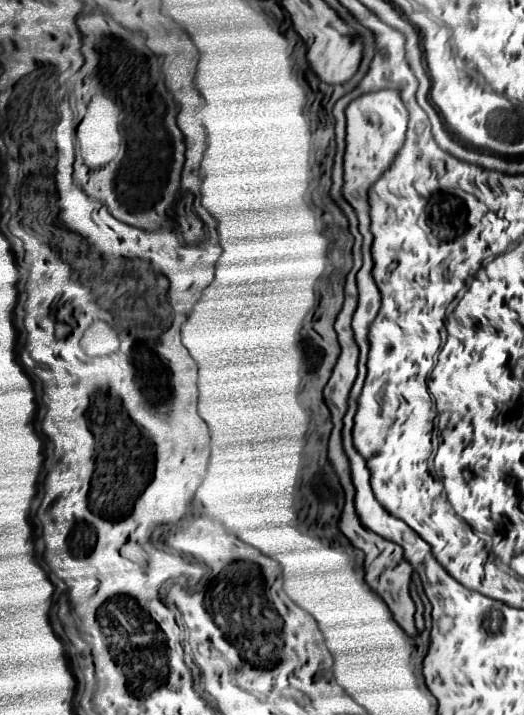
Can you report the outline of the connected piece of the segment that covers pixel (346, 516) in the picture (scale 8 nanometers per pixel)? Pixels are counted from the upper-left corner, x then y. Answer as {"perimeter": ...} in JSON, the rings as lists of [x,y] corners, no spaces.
{"perimeter":[[[339,471],[339,483],[345,491],[345,505],[339,517],[339,531],[353,543],[353,547],[361,549],[365,553],[365,581],[369,583],[369,587],[379,593],[379,597],[387,603],[393,619],[399,623],[399,627],[407,633],[407,635],[417,635],[415,623],[413,623],[413,615],[415,615],[415,603],[409,595],[409,583],[411,583],[411,565],[403,559],[403,551],[397,549],[395,543],[379,537],[377,533],[371,533],[367,527],[363,527],[359,523],[359,517],[355,513],[353,507],[353,497],[355,497],[355,487],[351,483],[351,475],[347,475],[347,471]]]}

